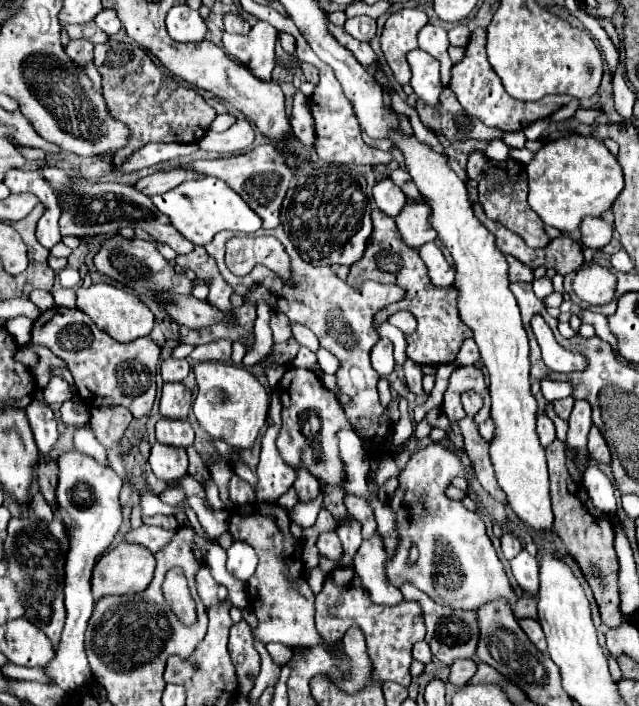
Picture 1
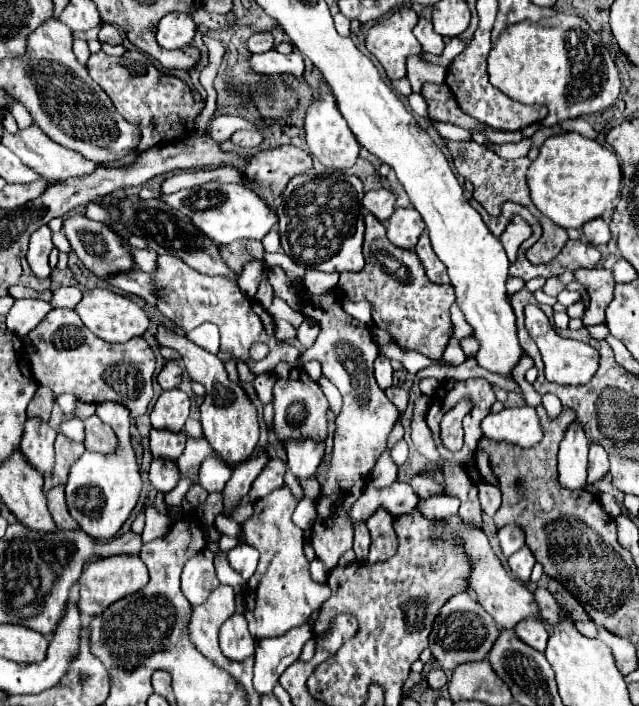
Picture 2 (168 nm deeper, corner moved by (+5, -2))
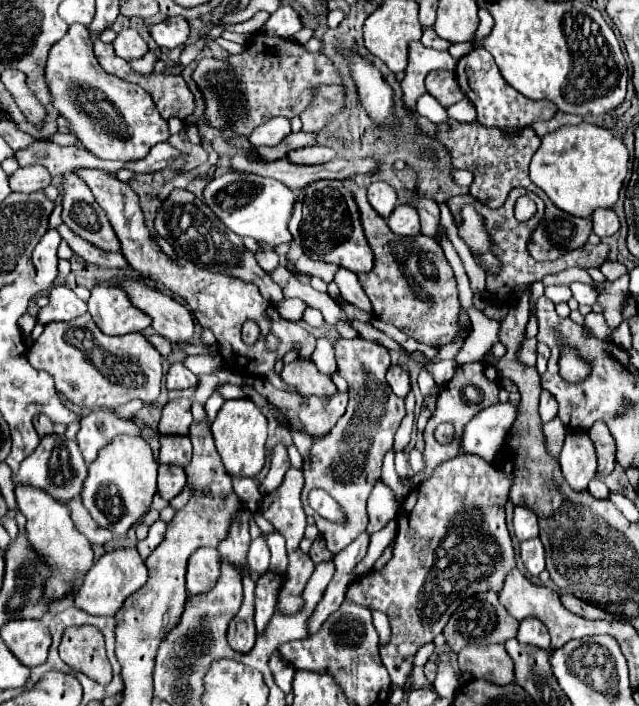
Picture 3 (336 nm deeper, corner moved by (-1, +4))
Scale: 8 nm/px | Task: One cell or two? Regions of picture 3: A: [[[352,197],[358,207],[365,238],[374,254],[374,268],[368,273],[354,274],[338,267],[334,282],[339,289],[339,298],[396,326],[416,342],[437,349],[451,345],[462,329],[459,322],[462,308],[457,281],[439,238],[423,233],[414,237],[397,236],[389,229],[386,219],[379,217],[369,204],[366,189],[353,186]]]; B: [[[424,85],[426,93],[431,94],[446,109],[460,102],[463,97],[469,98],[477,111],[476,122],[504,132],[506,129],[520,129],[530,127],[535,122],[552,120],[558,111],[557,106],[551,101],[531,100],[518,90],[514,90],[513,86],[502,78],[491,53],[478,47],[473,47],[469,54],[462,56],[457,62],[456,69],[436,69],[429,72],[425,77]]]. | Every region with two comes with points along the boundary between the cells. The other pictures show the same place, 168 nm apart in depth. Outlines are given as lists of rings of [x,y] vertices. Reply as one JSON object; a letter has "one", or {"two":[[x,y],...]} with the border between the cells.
{"A":{"two":[[358,274],[358,282],[371,304],[372,312]]},"B":{"two":[[453,70],[459,89],[464,96]]}}

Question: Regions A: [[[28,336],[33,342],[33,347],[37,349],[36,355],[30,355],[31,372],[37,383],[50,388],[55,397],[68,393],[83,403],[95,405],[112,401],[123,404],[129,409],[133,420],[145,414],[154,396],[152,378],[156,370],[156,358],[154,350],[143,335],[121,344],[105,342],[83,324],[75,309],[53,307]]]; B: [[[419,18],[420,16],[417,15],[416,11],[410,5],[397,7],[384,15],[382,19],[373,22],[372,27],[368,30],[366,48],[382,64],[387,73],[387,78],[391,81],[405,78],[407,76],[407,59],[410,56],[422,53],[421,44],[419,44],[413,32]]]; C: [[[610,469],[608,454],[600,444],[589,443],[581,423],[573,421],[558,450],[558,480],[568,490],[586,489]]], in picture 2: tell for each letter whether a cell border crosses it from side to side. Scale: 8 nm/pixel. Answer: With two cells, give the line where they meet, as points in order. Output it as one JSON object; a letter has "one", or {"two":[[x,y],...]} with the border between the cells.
{"A":"one","B":"one","C":{"two":[[590,443],[587,448],[586,478],[589,486]]}}

